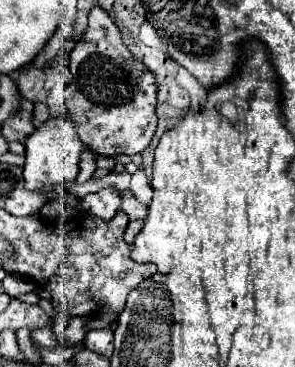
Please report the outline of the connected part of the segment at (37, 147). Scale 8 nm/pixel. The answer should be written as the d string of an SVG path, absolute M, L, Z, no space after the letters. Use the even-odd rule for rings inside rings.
M66 108L58 112L58 120L48 120L26 140L26 164L24 164L24 180L26 190L40 192L48 184L70 184L76 180L80 152L84 148L82 140L76 134L76 126L66 114Z

